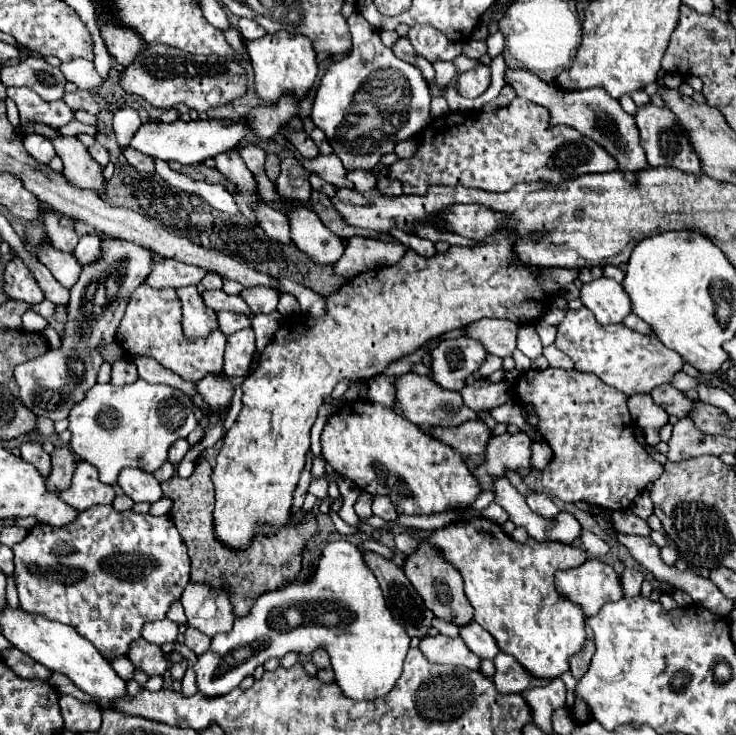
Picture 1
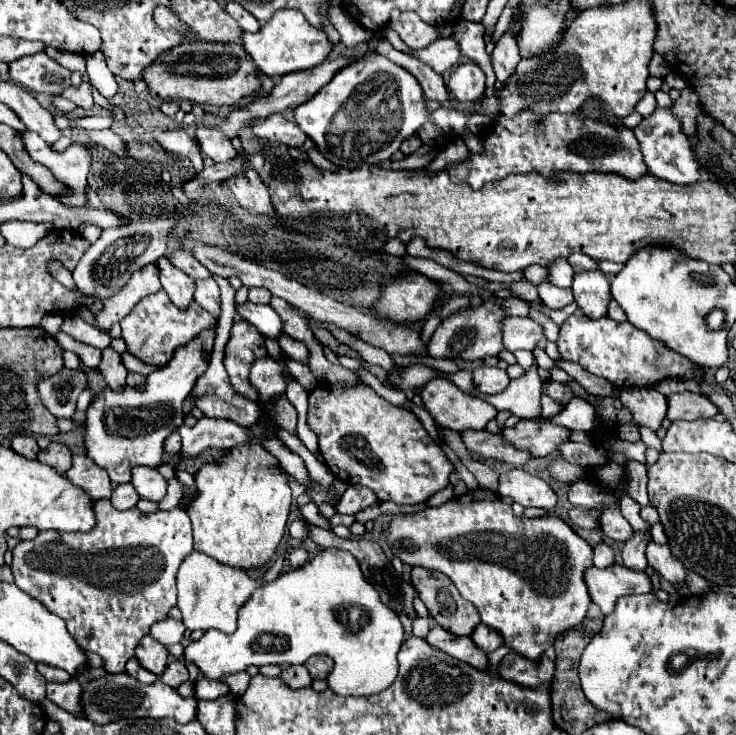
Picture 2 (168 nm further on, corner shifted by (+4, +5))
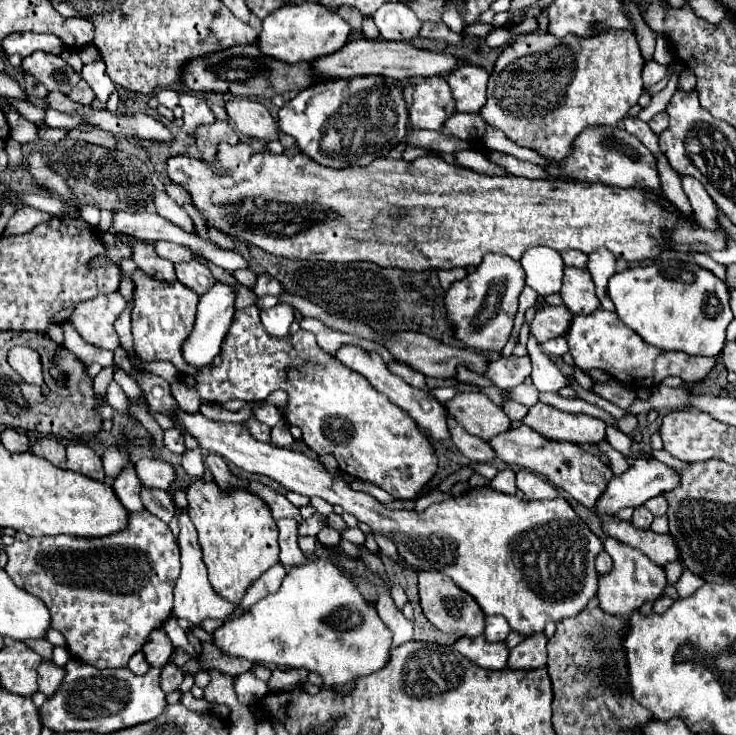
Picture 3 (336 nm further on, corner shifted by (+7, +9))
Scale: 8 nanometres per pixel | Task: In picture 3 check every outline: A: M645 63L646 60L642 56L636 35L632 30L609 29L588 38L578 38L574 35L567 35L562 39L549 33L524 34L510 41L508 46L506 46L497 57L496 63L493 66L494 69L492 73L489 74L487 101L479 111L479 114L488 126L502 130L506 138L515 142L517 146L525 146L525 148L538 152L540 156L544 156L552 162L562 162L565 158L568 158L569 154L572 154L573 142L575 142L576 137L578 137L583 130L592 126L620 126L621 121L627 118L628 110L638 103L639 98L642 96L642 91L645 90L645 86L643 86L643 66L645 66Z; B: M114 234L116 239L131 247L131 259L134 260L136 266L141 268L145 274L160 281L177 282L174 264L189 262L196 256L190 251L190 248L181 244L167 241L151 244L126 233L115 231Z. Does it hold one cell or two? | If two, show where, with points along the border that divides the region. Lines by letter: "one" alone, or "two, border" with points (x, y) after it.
A: one
B: two, border (152, 244), (152, 247), (159, 255), (168, 259), (173, 264)

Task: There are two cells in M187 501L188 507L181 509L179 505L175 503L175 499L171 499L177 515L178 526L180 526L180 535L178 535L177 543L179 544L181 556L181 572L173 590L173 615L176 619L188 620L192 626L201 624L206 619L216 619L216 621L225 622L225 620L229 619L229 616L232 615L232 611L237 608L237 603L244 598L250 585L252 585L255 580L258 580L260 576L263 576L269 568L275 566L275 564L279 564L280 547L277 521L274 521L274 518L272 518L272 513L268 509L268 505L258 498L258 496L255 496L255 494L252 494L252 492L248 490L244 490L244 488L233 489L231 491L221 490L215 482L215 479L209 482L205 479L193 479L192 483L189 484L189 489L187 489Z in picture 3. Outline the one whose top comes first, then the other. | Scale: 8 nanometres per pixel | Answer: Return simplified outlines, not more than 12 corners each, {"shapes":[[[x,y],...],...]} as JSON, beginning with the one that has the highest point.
{"shapes":[[[193,479],[188,515],[212,589],[239,603],[279,564],[279,531],[248,490]],[[171,502],[180,526],[181,572],[173,615],[192,626],[225,622],[237,603],[212,589],[197,530]]]}

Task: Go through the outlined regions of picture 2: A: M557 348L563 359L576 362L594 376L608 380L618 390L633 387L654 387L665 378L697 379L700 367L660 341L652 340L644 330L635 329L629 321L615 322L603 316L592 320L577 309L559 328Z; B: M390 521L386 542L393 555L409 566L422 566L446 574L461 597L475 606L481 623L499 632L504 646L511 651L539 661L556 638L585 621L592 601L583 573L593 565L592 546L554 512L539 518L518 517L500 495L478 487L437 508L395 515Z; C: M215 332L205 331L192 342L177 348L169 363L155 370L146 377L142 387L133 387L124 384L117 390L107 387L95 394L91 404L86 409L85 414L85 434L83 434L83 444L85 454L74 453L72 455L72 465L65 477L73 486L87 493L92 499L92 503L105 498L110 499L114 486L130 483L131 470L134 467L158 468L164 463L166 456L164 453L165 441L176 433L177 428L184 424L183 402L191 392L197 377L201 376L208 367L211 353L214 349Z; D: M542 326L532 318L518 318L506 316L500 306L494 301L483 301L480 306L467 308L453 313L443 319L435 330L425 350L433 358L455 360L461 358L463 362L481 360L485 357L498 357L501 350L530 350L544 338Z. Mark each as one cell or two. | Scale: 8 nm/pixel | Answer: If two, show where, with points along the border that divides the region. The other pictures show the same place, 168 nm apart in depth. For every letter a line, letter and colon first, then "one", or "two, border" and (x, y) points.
A: one
B: one
C: two, border (85, 454), (107, 473), (113, 486)
D: two, border (506, 317), (499, 322), (501, 343), (504, 348)

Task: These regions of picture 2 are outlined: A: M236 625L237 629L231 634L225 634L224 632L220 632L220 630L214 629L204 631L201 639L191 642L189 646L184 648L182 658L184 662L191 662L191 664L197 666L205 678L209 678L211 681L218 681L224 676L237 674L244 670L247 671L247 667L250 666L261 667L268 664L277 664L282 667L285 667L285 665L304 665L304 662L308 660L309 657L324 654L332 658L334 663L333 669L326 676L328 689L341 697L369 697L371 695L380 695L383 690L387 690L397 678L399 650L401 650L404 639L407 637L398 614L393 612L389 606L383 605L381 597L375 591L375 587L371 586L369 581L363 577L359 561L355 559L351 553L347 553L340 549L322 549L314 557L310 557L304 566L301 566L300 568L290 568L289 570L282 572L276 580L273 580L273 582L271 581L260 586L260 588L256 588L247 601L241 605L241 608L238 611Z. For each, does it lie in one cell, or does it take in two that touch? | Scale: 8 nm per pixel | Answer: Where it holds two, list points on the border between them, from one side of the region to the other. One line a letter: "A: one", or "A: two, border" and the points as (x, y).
A: one

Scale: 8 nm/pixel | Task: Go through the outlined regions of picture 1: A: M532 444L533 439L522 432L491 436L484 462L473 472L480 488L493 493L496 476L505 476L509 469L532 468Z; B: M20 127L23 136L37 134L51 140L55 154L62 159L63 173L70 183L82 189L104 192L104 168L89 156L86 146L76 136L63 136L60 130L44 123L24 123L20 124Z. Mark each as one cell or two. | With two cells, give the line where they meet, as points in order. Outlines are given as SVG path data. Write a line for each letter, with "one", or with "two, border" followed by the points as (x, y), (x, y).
A: one
B: one

